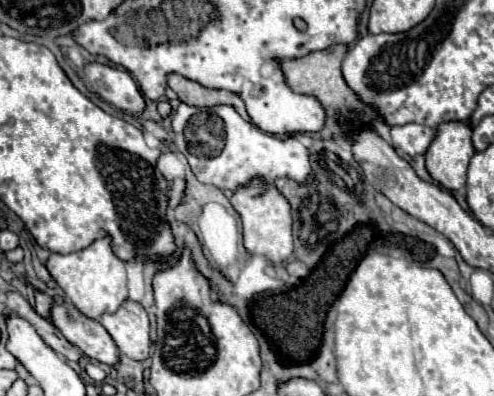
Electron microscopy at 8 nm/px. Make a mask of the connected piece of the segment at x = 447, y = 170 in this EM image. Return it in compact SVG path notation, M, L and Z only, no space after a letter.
M459 120L439 124L437 126L437 136L435 136L435 140L431 142L431 146L425 154L425 166L427 166L429 176L441 188L445 188L449 192L461 190L467 182L467 166L469 166L471 156L475 154L475 148L471 144L471 134L473 134L473 130L465 122L459 122Z

